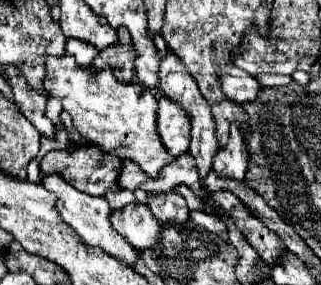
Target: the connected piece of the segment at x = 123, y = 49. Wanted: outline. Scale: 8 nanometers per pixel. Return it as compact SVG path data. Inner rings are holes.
M128 42L130 46L124 44L112 44L110 48L102 50L98 54L98 58L92 62L92 72L102 72L104 68L112 68L114 74L122 80L122 82L132 82L134 72L132 72L132 60L130 54L134 58L134 52L130 52L132 42Z

